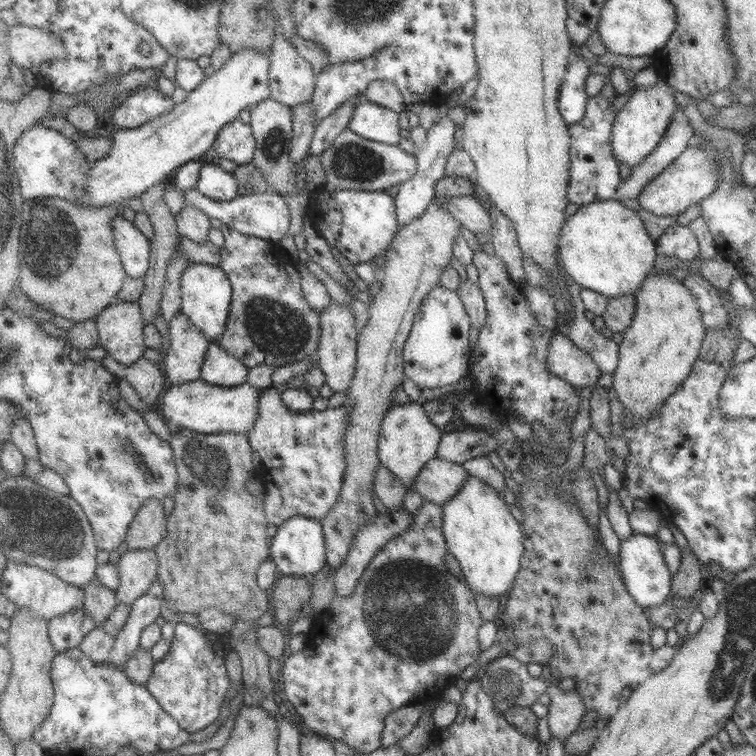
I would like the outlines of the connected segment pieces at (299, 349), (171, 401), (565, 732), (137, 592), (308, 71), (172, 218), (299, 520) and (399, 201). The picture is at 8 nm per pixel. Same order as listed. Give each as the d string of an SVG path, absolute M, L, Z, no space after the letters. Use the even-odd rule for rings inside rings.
M225 224L221 229L226 244L220 266L232 281L234 298L227 331L213 341L240 357L249 368L259 364L277 368L317 355L321 313L306 300L297 261L275 241L249 236Z
M197 379L171 386L163 397L161 412L174 428L191 429L209 435L236 432L249 436L249 431L253 430L261 416L260 397L263 391L248 383L223 387Z
M557 684L549 685L546 693L551 700L548 713L544 716L549 735L563 742L579 726L579 721L586 711L585 704L577 690L564 691L557 687Z
M155 548L129 549L118 562L121 586L116 590L120 604L133 604L157 581L159 555Z
M279 24L273 46L268 79L272 98L292 107L313 100L318 79L315 68L299 55Z
M168 183L157 184L155 187L149 189L140 197L143 202L144 211L149 214L151 222L154 224L156 230L155 236L151 239L152 242L152 261L151 268L149 268L146 278L146 290L139 300L141 304L141 310L144 312L144 320L146 324L152 324L153 319L161 313L161 300L164 292L166 276L168 274L168 267L172 262L172 258L177 249L177 241L179 241L179 226L177 226L177 218L175 214L171 213L169 206L165 204L163 196L165 196L165 190L169 189Z
M297 515L278 526L276 535L271 538L272 559L282 575L312 577L328 564L324 524L316 518Z
M445 114L441 119L437 119L437 123L433 123L433 127L426 130L425 143L421 147L417 147L413 152L417 169L408 181L401 182L395 197L396 203L396 221L397 224L403 225L415 220L417 216L425 211L425 207L431 202L435 194L435 182L439 178L443 178L446 160L449 154L455 148L455 136L458 132L458 126L449 119L449 115Z

